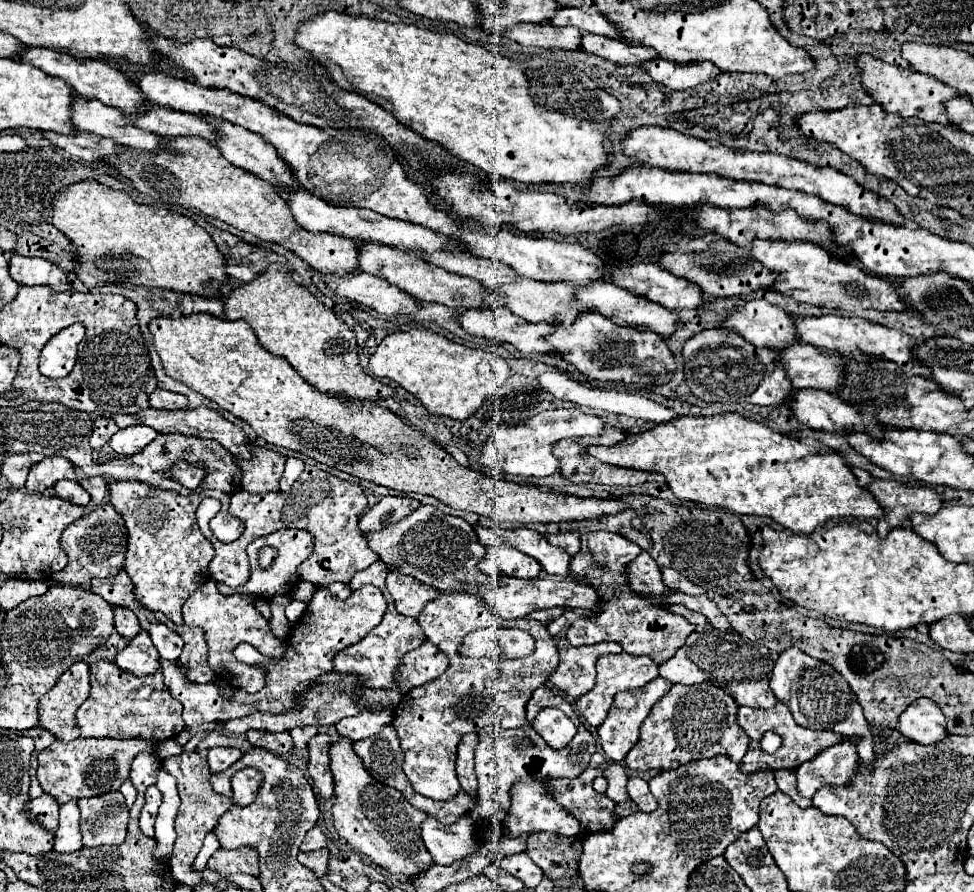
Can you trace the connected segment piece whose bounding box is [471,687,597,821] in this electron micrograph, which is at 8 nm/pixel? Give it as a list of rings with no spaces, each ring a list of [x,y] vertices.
[[[539,687],[533,697],[527,701],[527,711],[539,711],[541,707],[557,707],[561,709],[567,717],[571,717],[571,721],[575,723],[577,727],[577,735],[575,739],[571,741],[571,745],[567,745],[567,749],[561,749],[561,751],[555,751],[551,749],[549,745],[545,745],[545,741],[533,731],[531,725],[525,725],[521,729],[517,729],[518,734],[514,734],[514,738],[528,739],[529,747],[527,749],[520,750],[517,745],[513,745],[511,741],[513,734],[511,731],[503,731],[503,729],[495,729],[495,731],[487,731],[487,733],[481,733],[479,737],[479,745],[475,749],[475,775],[479,779],[479,805],[471,811],[471,817],[475,821],[481,821],[481,819],[497,819],[497,821],[503,821],[503,817],[507,815],[509,811],[509,805],[511,805],[511,799],[509,799],[509,789],[515,781],[523,779],[523,777],[537,777],[537,779],[557,779],[568,778],[573,779],[578,777],[587,769],[589,765],[589,759],[591,755],[597,751],[595,747],[595,739],[593,735],[585,729],[585,725],[581,723],[581,719],[577,717],[577,713],[573,711],[573,707],[565,701],[563,695],[557,695],[555,691],[551,691],[549,687]]]

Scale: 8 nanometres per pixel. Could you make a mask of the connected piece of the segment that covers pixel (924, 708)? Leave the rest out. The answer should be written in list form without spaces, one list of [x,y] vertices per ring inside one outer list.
[[[929,699],[913,701],[899,717],[899,733],[913,743],[931,745],[947,737],[945,715]]]

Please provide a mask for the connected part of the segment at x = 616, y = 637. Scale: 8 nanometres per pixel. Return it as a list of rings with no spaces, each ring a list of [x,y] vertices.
[[[609,531],[581,535],[581,551],[577,553],[577,557],[571,559],[569,571],[571,577],[585,579],[585,583],[597,591],[599,611],[593,617],[577,619],[575,623],[571,623],[571,627],[567,629],[567,641],[573,647],[591,645],[599,641],[615,641],[623,645],[625,653],[647,655],[657,665],[661,665],[677,653],[685,639],[695,631],[695,627],[689,625],[689,621],[669,613],[667,609],[649,603],[629,587],[627,565],[633,561],[633,557],[637,557],[637,553],[641,553],[641,547]]]

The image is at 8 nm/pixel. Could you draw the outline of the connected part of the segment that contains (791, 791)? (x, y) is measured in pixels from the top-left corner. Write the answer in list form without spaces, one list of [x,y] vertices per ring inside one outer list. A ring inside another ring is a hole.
[[[775,771],[775,781],[779,785],[779,789],[783,793],[787,793],[799,807],[807,809],[811,807],[811,799],[803,799],[799,793],[797,793],[797,781],[795,781],[795,773],[793,771]]]

